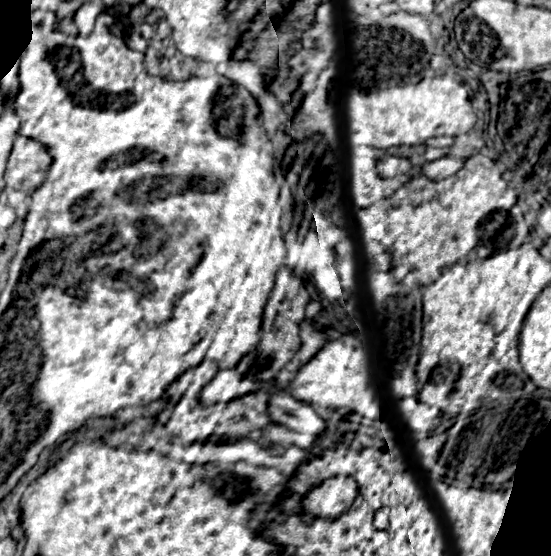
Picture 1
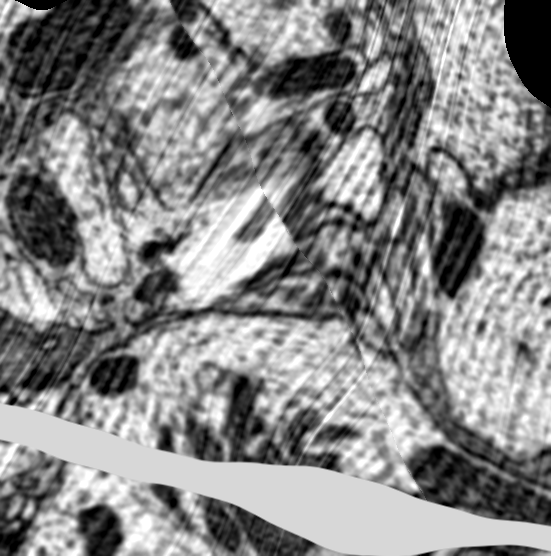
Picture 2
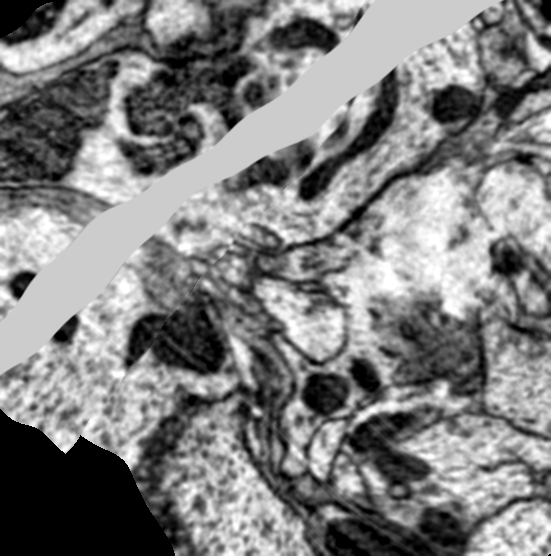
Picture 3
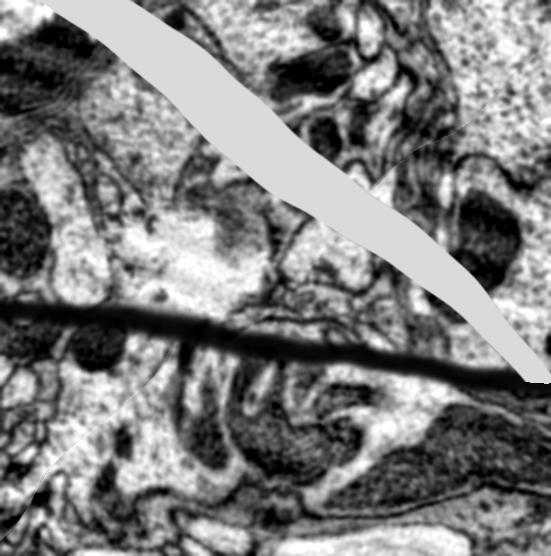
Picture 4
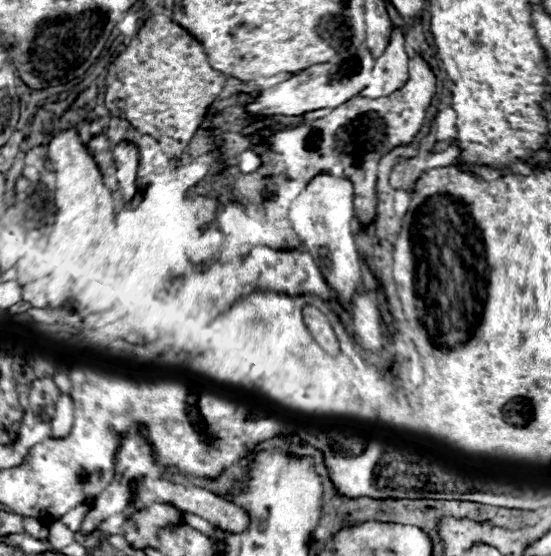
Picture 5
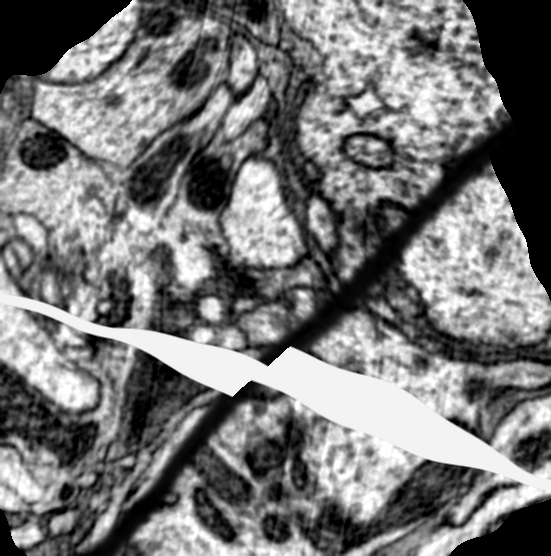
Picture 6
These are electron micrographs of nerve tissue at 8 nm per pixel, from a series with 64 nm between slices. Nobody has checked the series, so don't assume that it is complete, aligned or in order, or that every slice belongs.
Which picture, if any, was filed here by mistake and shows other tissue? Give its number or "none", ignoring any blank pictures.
none

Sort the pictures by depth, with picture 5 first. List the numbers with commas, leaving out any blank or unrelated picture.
5, 3, 4, 2, 1, 6

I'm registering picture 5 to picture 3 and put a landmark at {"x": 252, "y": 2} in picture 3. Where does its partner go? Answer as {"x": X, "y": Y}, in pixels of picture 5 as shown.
{"x": 231, "y": 491}

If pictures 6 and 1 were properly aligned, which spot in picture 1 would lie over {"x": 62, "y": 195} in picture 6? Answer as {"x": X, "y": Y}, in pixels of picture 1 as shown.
{"x": 446, "y": 214}

